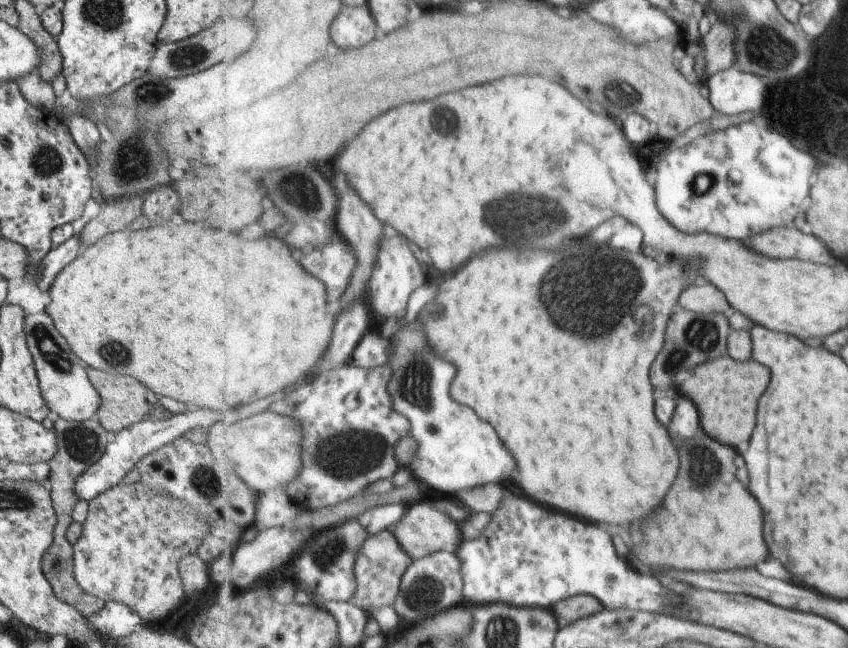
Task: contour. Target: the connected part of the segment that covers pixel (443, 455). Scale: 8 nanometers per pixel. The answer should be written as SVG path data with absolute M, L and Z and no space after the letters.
M415 320L409 323L407 331L402 337L394 335L391 338L394 348L389 364L394 368L390 383L394 407L411 421L411 436L415 437L418 442L418 453L410 466L415 479L441 493L454 496L461 490L471 490L471 488L485 486L485 484L503 484L509 478L509 472L513 472L517 468L517 460L511 456L509 448L501 442L497 430L489 422L481 420L473 408L457 404L451 398L449 388L457 374L457 368L451 362L439 360L433 354L433 350L427 346L427 338L413 322Z

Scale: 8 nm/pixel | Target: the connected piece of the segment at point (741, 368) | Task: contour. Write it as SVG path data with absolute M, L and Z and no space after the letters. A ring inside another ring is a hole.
M723 356L697 365L689 375L674 394L687 395L698 406L706 433L724 445L733 444L735 448L749 442L757 426L757 402L771 384L772 370L755 360L741 362Z

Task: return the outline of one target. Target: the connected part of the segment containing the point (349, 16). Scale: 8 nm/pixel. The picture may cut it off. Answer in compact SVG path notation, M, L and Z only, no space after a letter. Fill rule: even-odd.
M369 4L362 7L345 6L332 24L333 43L341 50L361 48L370 43L380 31Z

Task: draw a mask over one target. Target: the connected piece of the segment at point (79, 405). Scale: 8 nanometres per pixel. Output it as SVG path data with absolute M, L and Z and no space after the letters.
M47 313L26 314L25 342L32 356L36 377L44 405L61 419L80 423L96 416L100 407L99 393L86 374L87 365L68 347L65 339L54 329Z

